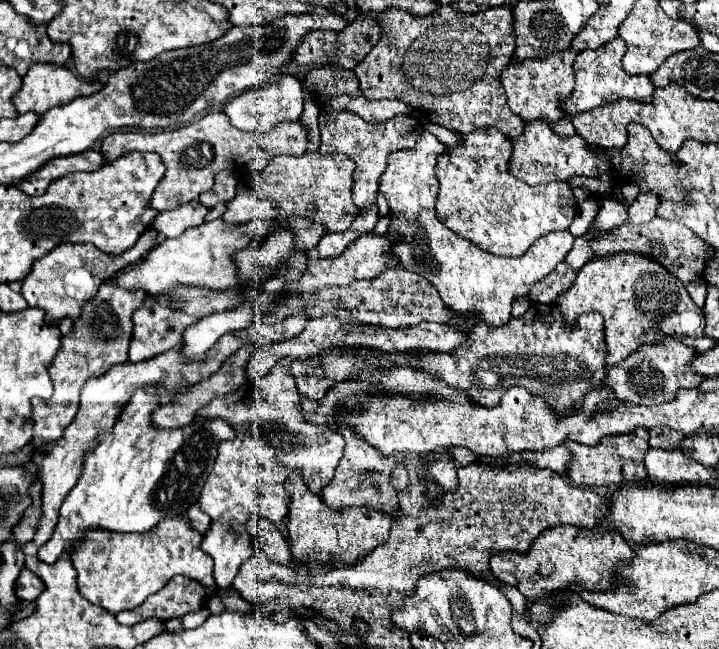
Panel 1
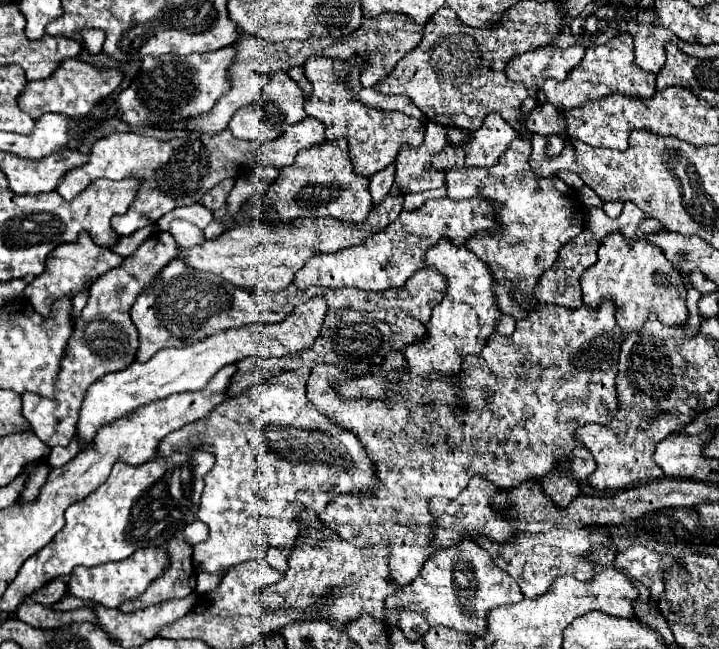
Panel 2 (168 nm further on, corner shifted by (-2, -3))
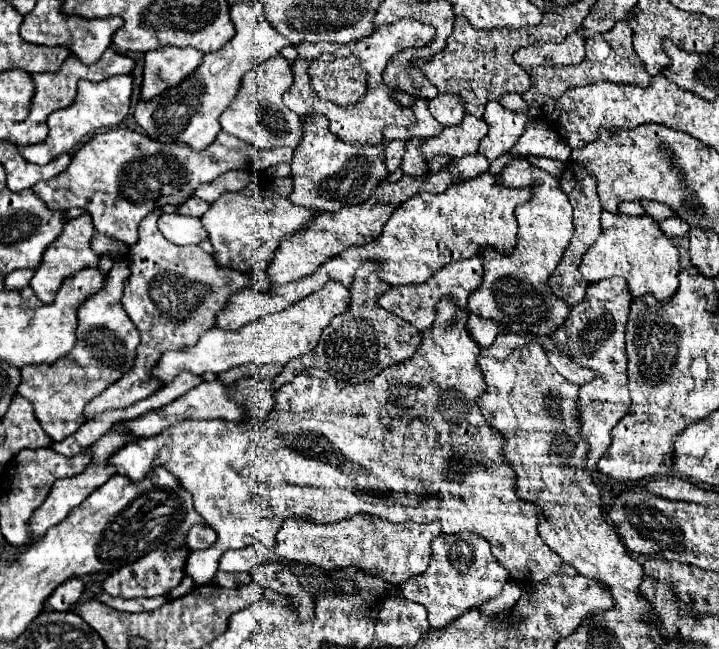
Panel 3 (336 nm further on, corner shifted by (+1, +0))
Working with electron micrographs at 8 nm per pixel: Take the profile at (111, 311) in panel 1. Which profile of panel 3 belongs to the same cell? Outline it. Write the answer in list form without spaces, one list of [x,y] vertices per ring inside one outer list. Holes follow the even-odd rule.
[[[123,258],[113,264],[105,288],[79,306],[77,342],[69,354],[51,366],[41,366],[41,372],[35,372],[35,368],[21,370],[23,382],[19,386],[19,394],[35,406],[35,416],[41,428],[55,442],[75,434],[79,426],[87,422],[85,406],[133,368],[139,346],[139,332],[121,306],[121,292],[127,276],[129,264],[127,258]]]

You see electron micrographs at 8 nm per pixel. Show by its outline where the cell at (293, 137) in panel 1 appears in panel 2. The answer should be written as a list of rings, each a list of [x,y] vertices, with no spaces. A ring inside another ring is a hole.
[[[306,117],[304,121],[288,127],[288,131],[284,131],[284,135],[280,135],[280,139],[274,139],[272,143],[240,141],[230,133],[230,129],[224,129],[216,135],[192,131],[188,137],[170,141],[160,141],[138,133],[114,133],[98,139],[90,151],[88,163],[68,171],[60,181],[60,187],[56,189],[64,199],[70,201],[76,197],[76,191],[84,191],[90,181],[98,177],[124,179],[134,175],[142,179],[140,191],[130,209],[124,215],[112,219],[112,229],[118,235],[126,237],[136,229],[146,227],[146,223],[150,221],[156,223],[162,215],[174,211],[176,207],[200,203],[202,195],[206,195],[212,187],[222,183],[226,177],[234,177],[238,165],[290,165],[302,149],[324,143],[324,139],[324,125],[314,117]]]

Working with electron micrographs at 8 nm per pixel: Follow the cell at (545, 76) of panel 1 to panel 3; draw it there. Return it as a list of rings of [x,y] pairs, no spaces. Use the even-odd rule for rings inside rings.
[[[575,32],[571,34],[563,44],[529,44],[525,48],[519,48],[513,54],[513,60],[523,66],[527,72],[533,66],[555,66],[555,64],[581,64],[585,58],[585,38]]]

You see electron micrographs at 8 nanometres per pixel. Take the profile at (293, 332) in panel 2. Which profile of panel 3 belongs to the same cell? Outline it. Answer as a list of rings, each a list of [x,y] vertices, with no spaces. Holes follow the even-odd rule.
[[[329,280],[319,292],[313,292],[311,296],[291,304],[283,312],[261,316],[259,320],[243,326],[241,330],[211,328],[205,334],[201,334],[199,342],[193,348],[181,352],[165,352],[159,360],[159,366],[153,370],[153,376],[159,378],[163,384],[169,384],[181,370],[201,376],[205,372],[221,374],[235,366],[247,366],[247,364],[271,364],[271,362],[287,364],[289,360],[311,352],[317,346],[321,332],[329,326],[329,322],[337,314],[347,312],[349,304],[351,304],[349,288]]]

